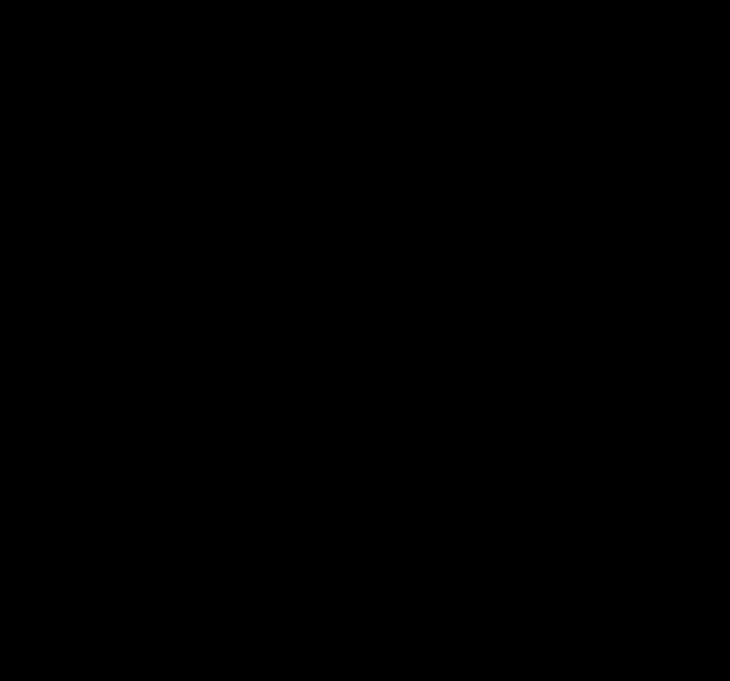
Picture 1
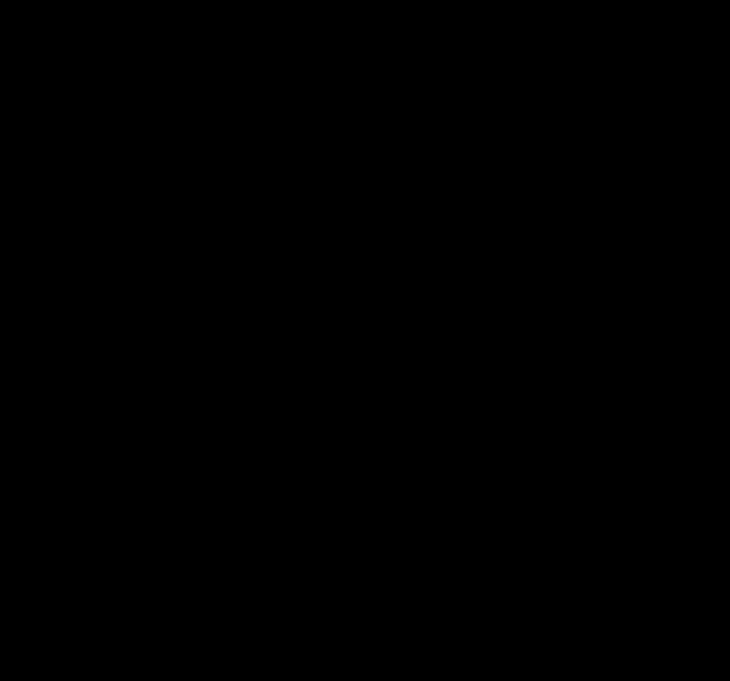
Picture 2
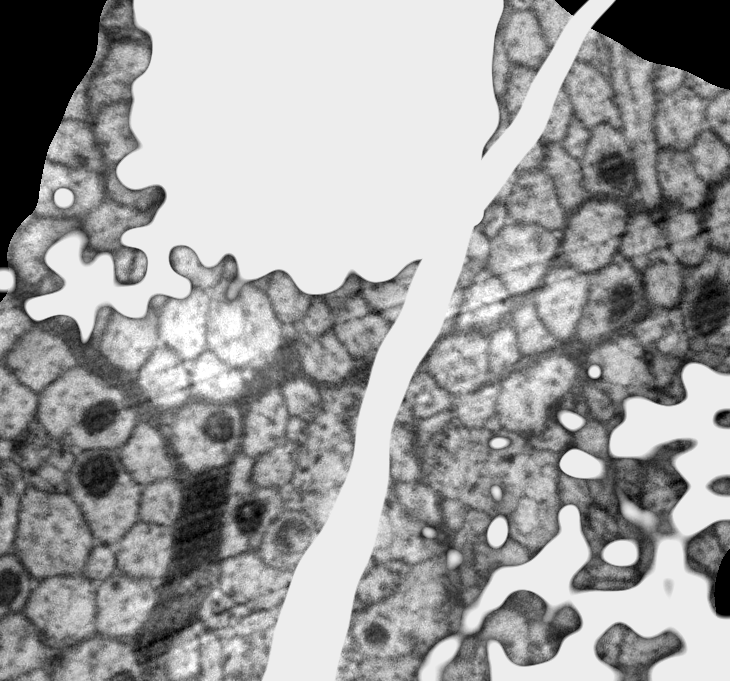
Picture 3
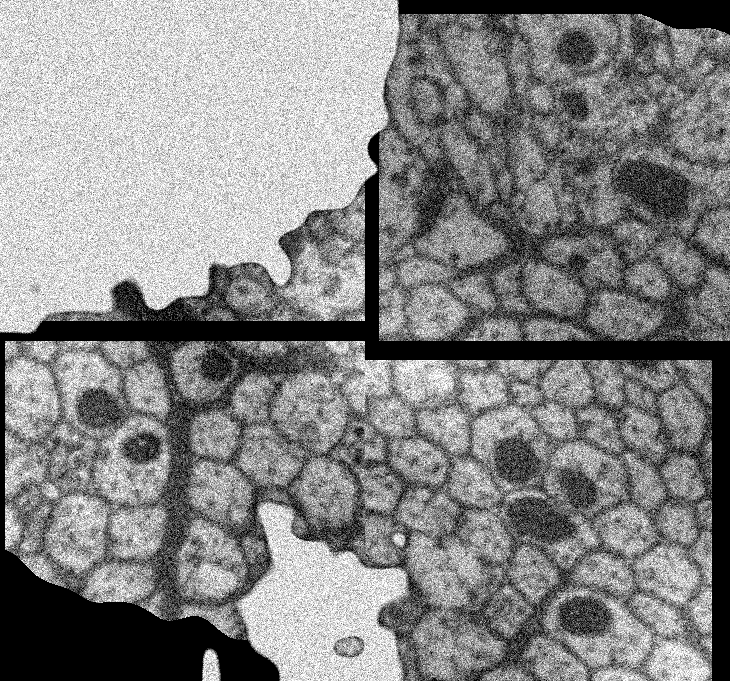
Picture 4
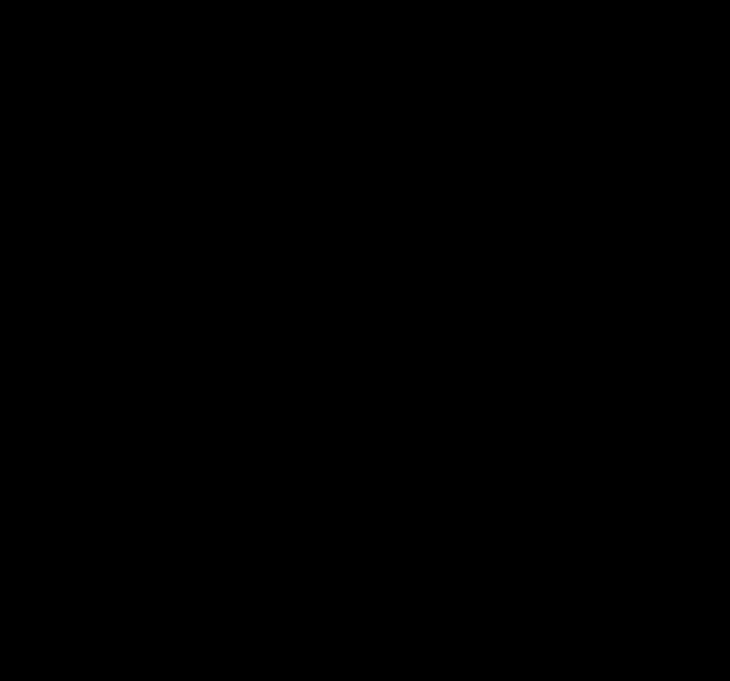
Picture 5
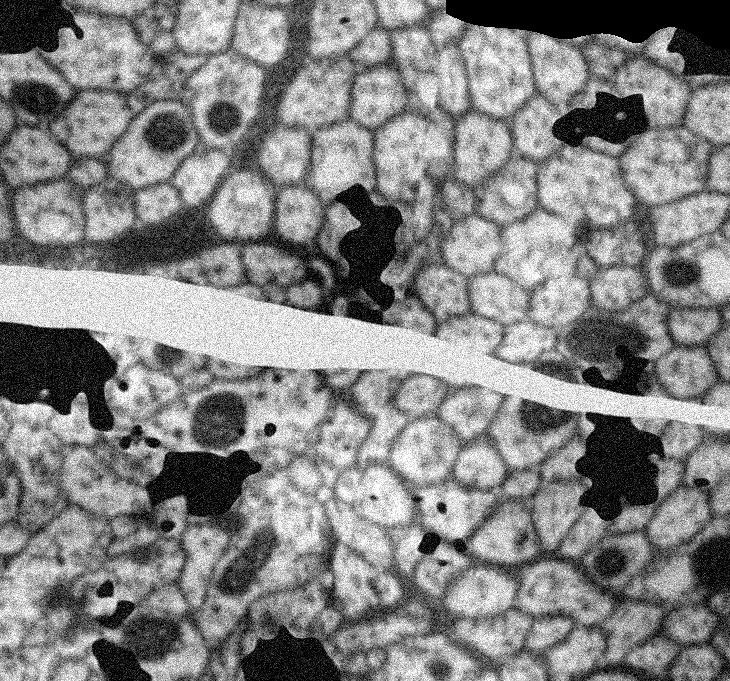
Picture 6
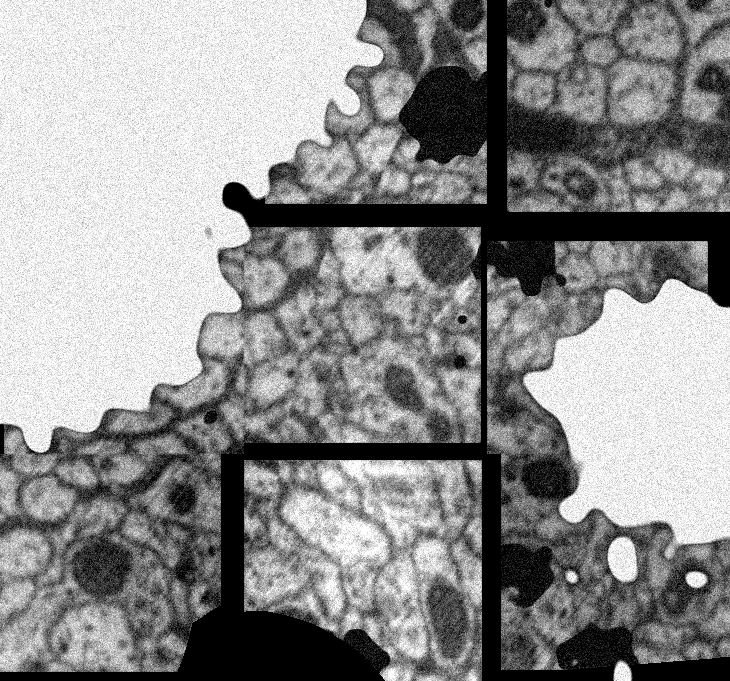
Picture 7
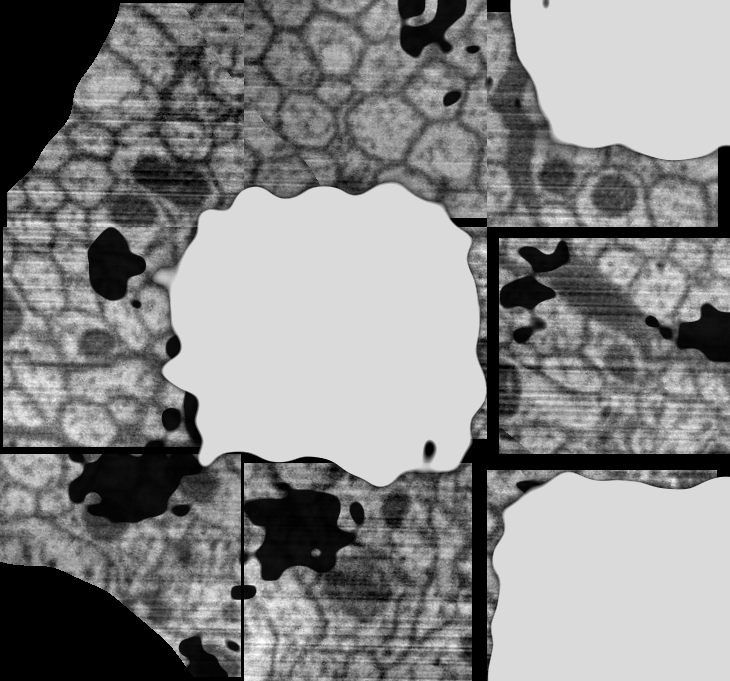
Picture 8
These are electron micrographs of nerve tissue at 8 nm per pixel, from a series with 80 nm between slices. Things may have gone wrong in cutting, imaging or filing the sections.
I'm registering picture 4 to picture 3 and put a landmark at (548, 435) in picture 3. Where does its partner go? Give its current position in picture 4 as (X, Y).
(441, 198)

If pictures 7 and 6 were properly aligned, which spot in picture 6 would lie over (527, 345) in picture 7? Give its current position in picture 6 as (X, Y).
(122, 491)

